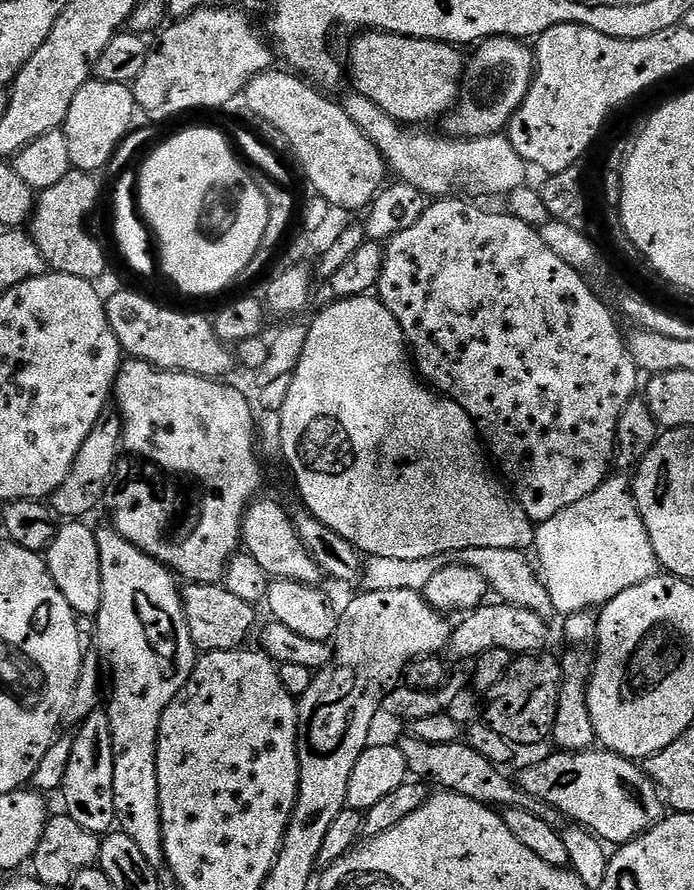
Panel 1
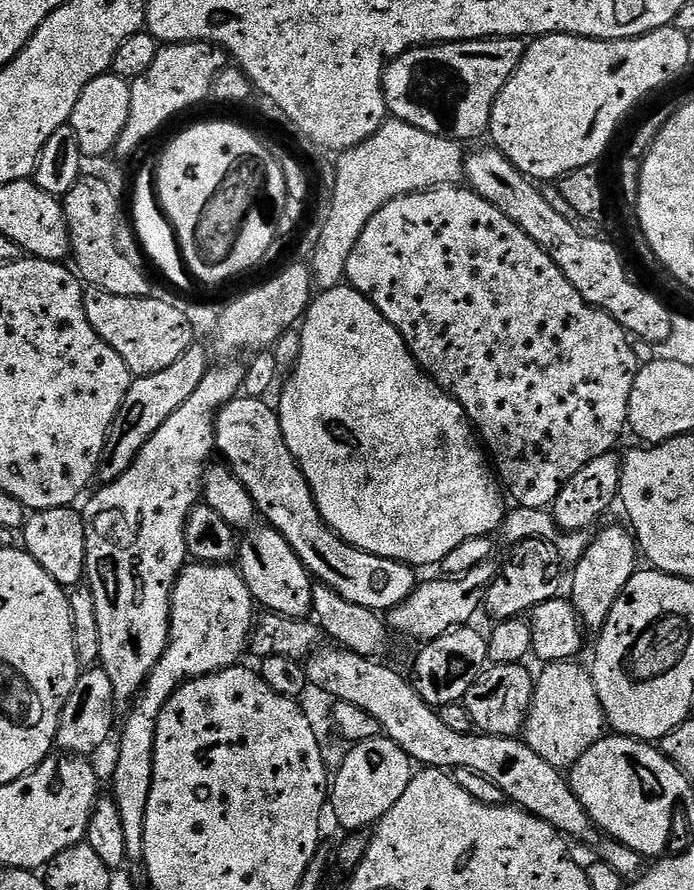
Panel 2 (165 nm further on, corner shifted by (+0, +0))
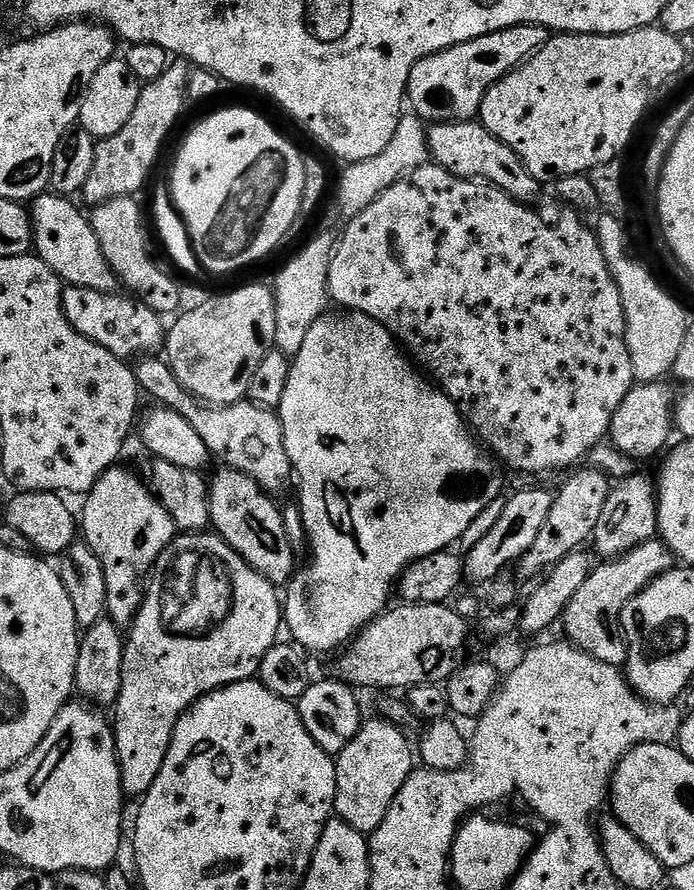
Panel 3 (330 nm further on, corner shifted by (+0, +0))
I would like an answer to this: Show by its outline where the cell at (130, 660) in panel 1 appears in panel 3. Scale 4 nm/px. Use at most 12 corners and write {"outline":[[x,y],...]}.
{"outline":[[113,466],[87,493],[82,540],[107,619],[131,625],[176,523]]}

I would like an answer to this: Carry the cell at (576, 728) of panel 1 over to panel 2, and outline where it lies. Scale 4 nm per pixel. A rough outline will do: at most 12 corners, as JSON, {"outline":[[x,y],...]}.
{"outline":[[601,527],[572,572],[570,599],[599,630],[638,571],[636,537]]}

